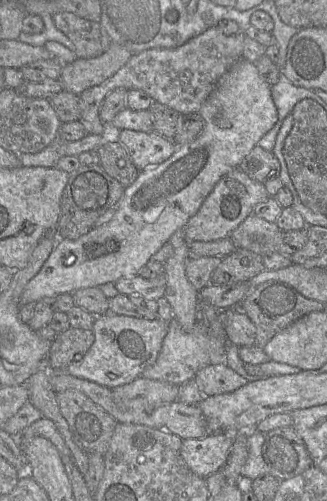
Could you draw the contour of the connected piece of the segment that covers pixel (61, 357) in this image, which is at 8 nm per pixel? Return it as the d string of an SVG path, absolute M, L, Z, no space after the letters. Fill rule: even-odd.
M69 328L56 335L48 355L52 373L65 372L73 362L80 361L94 343L92 330Z

